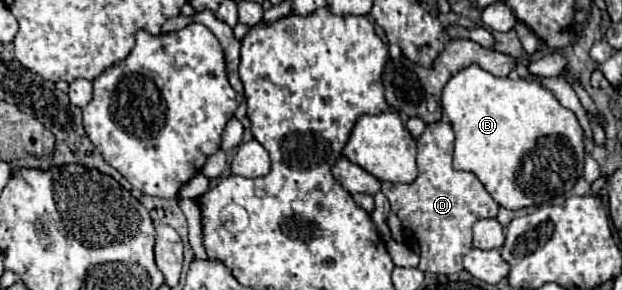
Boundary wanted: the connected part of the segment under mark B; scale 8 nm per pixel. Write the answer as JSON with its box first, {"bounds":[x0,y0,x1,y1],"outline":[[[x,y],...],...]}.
{"bounds":[441,64,583,210],"outline":[[[471,64],[469,68],[463,68],[449,78],[443,88],[441,108],[455,132],[453,168],[473,172],[483,182],[493,200],[507,210],[547,204],[555,196],[567,194],[583,176],[583,130],[575,114],[561,106],[551,90],[539,82],[525,78],[497,78],[485,72],[481,66]]]}

